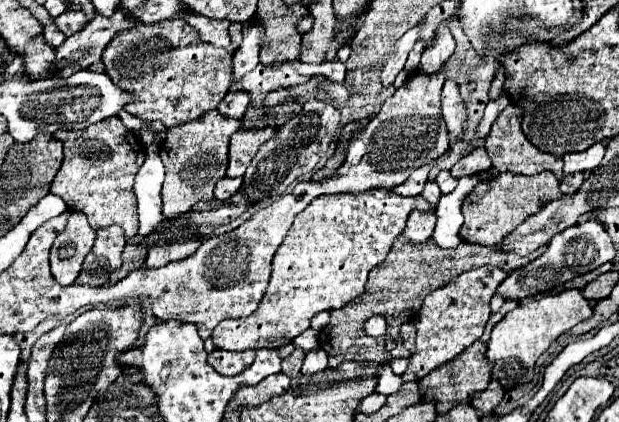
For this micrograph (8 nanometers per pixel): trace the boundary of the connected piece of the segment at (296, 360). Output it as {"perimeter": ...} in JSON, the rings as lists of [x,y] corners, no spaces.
{"perimeter":[[[295,347],[295,351],[287,359],[283,359],[283,373],[289,375],[289,377],[297,377],[299,371],[301,371],[303,359],[305,359],[305,351]]]}

